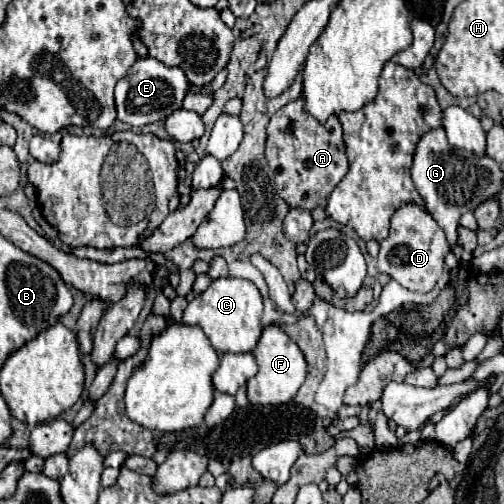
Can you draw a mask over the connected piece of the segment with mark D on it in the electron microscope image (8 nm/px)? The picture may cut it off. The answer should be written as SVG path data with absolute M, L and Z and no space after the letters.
M405 204L391 218L389 236L381 242L381 250L377 256L377 270L389 274L407 290L429 292L441 278L443 260L447 254L449 244L439 224L421 206Z

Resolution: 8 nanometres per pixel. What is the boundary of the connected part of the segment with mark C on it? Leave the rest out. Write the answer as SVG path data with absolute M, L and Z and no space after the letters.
M217 278L203 294L197 294L187 304L179 324L199 326L217 352L241 354L251 352L255 348L263 330L261 314L263 314L263 298L255 284L237 278Z

